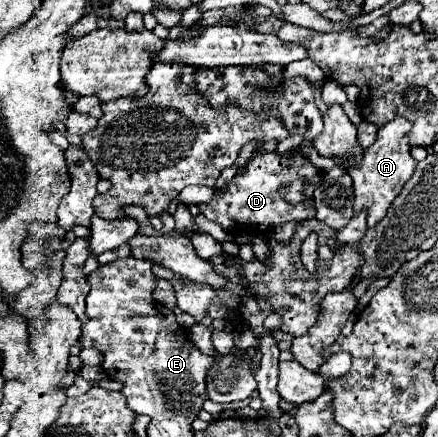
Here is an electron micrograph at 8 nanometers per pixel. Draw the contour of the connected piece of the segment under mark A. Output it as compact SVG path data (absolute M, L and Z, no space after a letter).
M395 115L389 123L385 123L383 127L379 127L377 131L377 139L371 147L367 147L363 151L363 159L359 165L351 163L347 173L353 179L353 189L355 189L355 213L359 213L361 209L367 211L367 225L373 227L379 219L383 219L383 215L387 213L389 205L393 203L395 195L403 189L403 183L411 177L413 169L415 169L415 159L411 157L411 147L407 141L407 133L411 131L411 123L399 115Z

